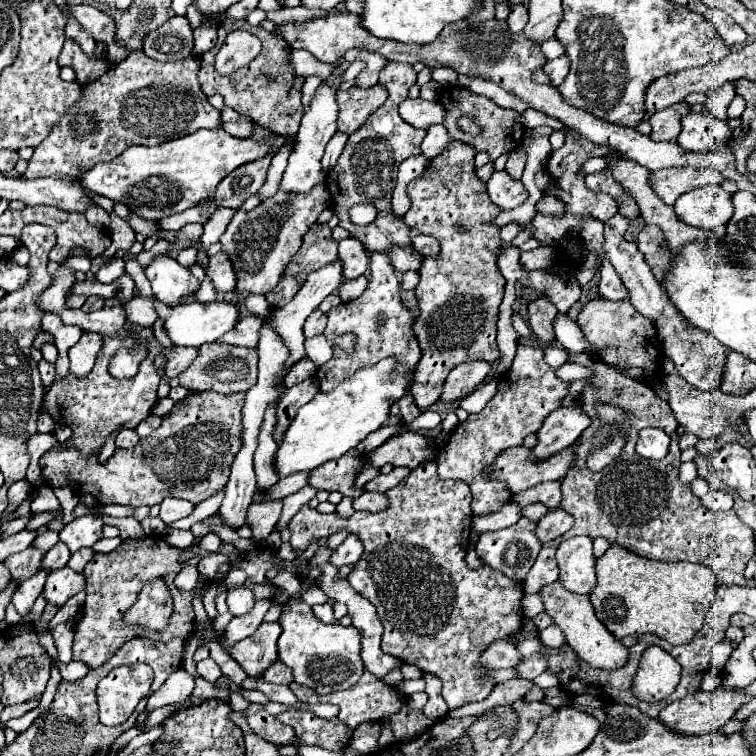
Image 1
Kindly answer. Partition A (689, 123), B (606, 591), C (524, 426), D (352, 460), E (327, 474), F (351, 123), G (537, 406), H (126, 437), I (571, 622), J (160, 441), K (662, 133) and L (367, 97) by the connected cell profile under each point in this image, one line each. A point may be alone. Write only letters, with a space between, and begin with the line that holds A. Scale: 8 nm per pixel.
A
B
C G
D E
F L
H
I
J
K

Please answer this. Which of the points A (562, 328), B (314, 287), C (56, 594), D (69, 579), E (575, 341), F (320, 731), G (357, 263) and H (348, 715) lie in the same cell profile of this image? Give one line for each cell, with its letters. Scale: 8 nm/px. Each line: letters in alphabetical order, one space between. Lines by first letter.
A E
B
C D
F
G
H

